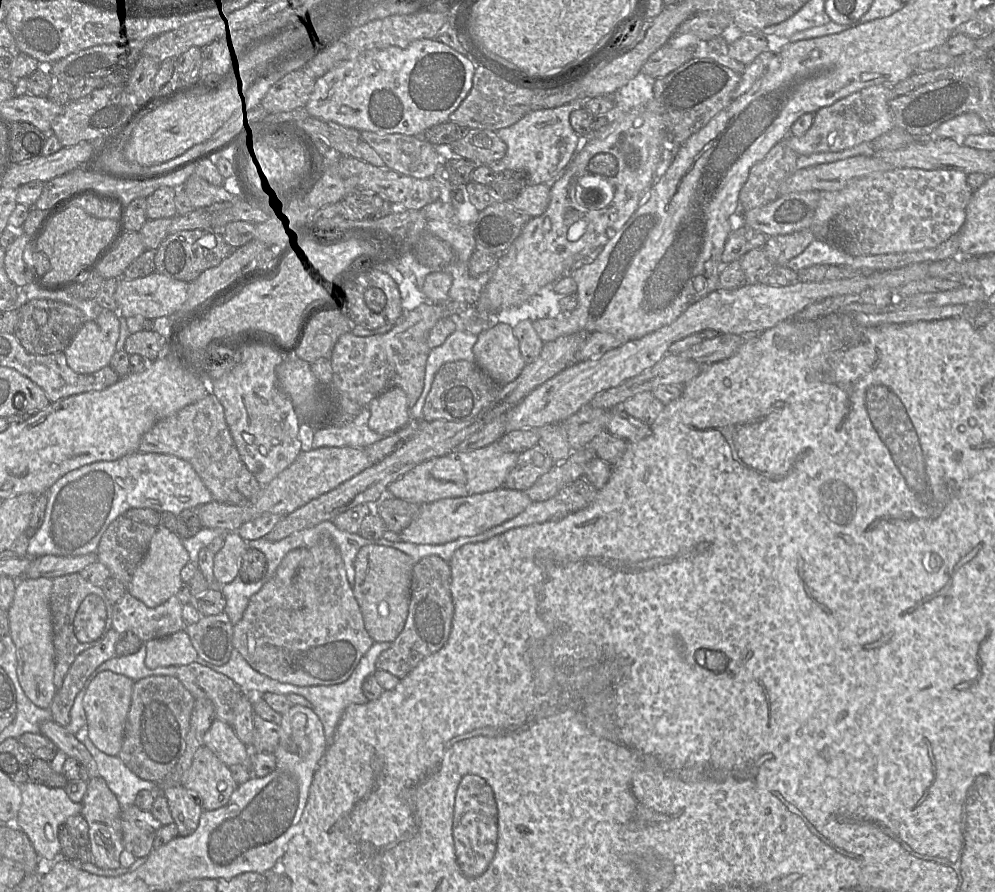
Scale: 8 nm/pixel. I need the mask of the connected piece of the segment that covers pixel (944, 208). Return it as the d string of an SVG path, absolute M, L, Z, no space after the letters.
M894 167L889 171L876 172L865 177L850 181L844 188L837 191L820 191L819 201L815 211L811 230L816 238L825 240L851 256L870 256L890 253L913 252L931 249L939 246L952 235L959 233L966 220L966 207L974 193L967 182L968 175L959 169L924 170L919 168Z

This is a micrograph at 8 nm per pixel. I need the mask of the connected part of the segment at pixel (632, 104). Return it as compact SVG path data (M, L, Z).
M639 72L634 78L632 78L627 84L622 86L619 90L617 90L613 95L603 95L606 97L610 97L614 102L614 106L606 113L606 117L608 122L612 122L617 119L619 116L631 111L640 106L645 106L654 95L654 84L655 78L646 75L643 72Z

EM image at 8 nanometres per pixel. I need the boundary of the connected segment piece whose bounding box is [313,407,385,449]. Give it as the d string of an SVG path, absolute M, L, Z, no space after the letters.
M364 407L348 423L329 423L321 428L316 428L313 449L321 447L367 448L385 437L369 428L369 419L369 408Z

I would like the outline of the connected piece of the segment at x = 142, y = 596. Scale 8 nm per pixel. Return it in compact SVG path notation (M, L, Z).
M157 527L149 548L128 585L128 592L150 608L161 605L177 594L182 583L181 570L189 561L189 553L184 547L182 539L166 528Z

